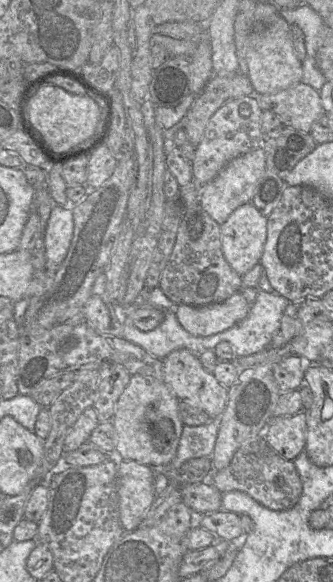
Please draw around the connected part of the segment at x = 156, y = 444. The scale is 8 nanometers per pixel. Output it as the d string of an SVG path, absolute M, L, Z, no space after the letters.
M131 376L111 419L116 432L116 447L111 456L148 466L170 464L176 456L184 427L178 410L180 401L163 381L149 376Z

